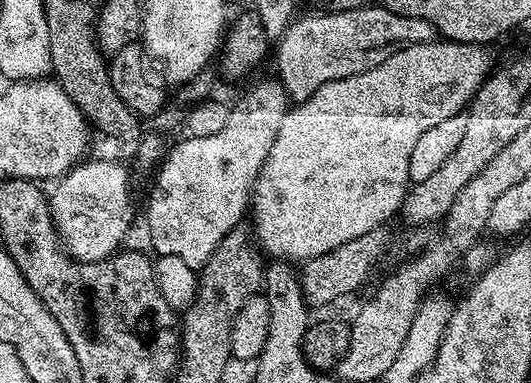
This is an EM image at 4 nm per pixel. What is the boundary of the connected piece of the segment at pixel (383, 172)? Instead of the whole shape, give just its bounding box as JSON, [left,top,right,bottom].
[251,41,490,261]

